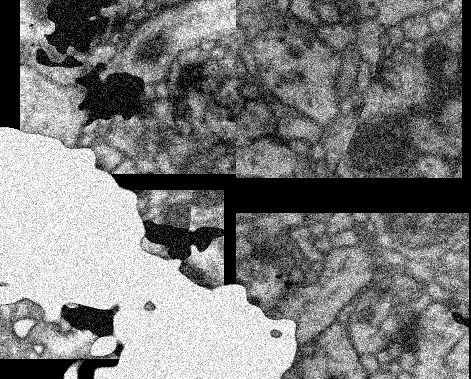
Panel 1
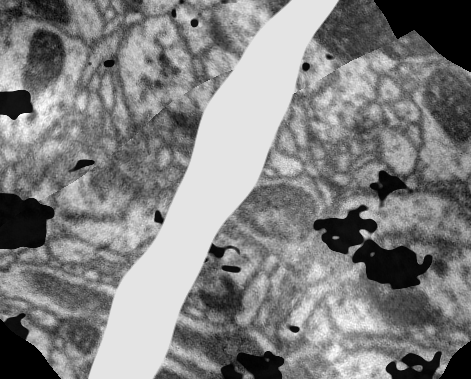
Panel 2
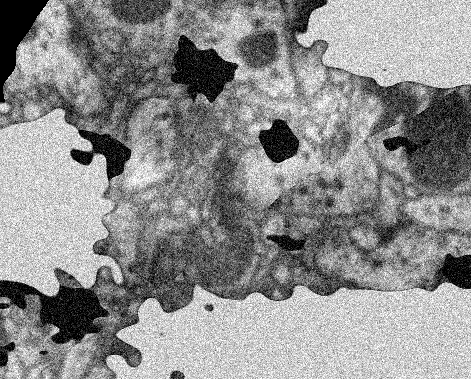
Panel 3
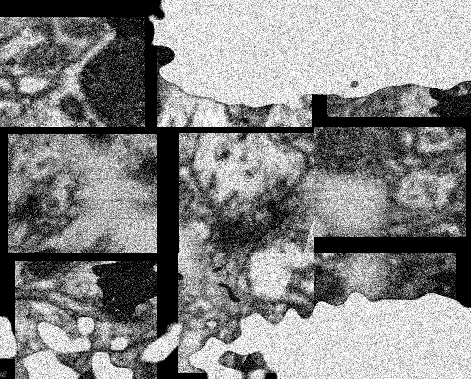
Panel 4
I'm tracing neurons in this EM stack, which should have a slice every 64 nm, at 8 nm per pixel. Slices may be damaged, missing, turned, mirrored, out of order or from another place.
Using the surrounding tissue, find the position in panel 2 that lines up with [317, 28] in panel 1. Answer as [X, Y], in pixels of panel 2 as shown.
[122, 91]

